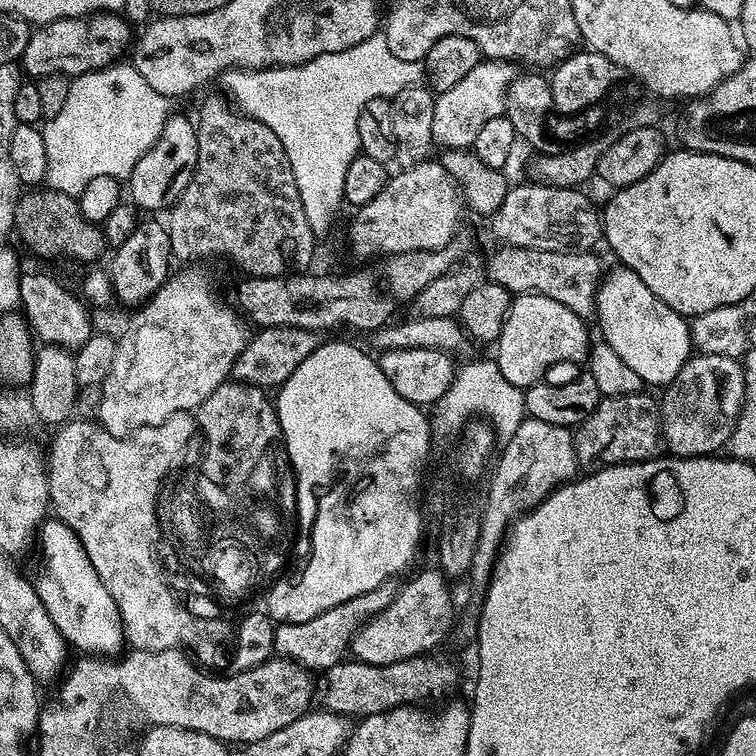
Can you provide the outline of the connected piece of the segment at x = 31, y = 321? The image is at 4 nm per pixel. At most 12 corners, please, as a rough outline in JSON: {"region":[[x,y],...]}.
{"region":[[44,272],[21,275],[19,307],[41,345],[81,348],[93,313]]}

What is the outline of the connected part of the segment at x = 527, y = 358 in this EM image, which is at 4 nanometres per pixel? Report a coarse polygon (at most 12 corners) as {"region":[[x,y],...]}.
{"region":[[554,298],[513,299],[494,345],[527,390],[588,359],[585,317]]}

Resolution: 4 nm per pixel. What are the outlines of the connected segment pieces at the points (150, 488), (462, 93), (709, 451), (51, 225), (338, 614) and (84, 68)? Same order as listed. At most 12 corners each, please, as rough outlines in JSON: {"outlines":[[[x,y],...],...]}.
{"outlines":[[[179,412],[112,436],[73,418],[46,452],[51,511],[127,643],[181,643],[152,500],[196,435]],[[481,59],[434,102],[433,141],[471,149],[518,76]],[[696,354],[662,396],[674,456],[727,445],[744,409],[737,357]],[[23,193],[15,235],[36,252],[96,262],[101,225],[77,197]],[[397,581],[301,624],[277,623],[275,655],[323,673],[396,597]],[[123,15],[39,25],[23,75],[73,78],[111,69],[134,40]]]}

